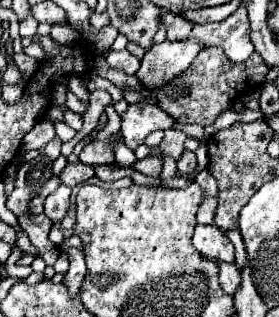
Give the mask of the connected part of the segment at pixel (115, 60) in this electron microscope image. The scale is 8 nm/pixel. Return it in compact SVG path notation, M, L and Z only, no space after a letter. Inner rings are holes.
M120 50L120 52L110 52L106 56L106 62L110 68L122 70L126 74L136 74L136 70L140 68L140 58L136 58L134 54L130 54L128 50Z

